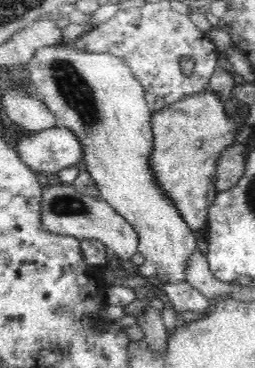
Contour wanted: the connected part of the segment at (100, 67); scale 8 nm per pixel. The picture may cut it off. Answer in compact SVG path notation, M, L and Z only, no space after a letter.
M60 41L57 44L49 45L48 47L39 47L35 51L34 57L28 64L28 71L30 78L30 84L34 86L34 89L40 93L44 103L48 106L49 111L55 116L56 125L58 127L67 127L70 131L73 131L79 141L81 141L81 147L83 147L83 162L87 173L91 174L93 181L97 183L97 189L99 189L99 195L101 198L108 202L135 230L139 237L138 251L144 256L144 263L138 266L138 274L140 276L163 278L169 284L177 284L177 282L183 282L187 278L187 260L189 256L195 252L197 248L197 240L192 228L183 220L183 217L179 214L176 206L168 199L168 196L164 193L164 190L158 186L156 178L153 176L150 167L150 154L153 148L153 133L152 133L152 114L149 109L147 101L145 100L145 89L143 85L137 80L137 77L133 75L129 65L123 61L123 59L109 53L93 53L87 52L81 49L75 49L73 45Z

